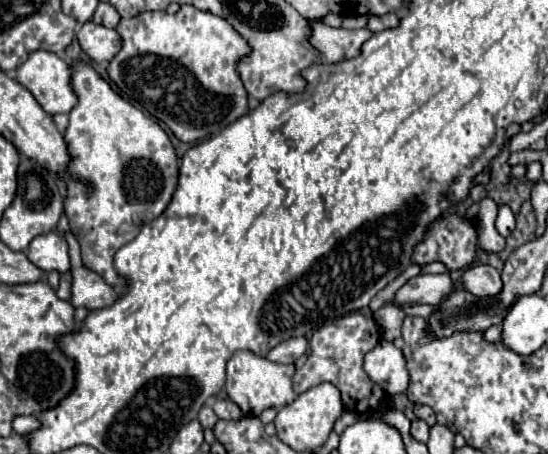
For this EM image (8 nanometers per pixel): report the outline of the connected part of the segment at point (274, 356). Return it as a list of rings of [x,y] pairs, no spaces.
[[[291,337],[291,339],[279,343],[277,347],[273,347],[269,351],[267,359],[275,361],[275,363],[291,363],[291,361],[299,359],[305,351],[307,351],[307,339],[305,337]]]

